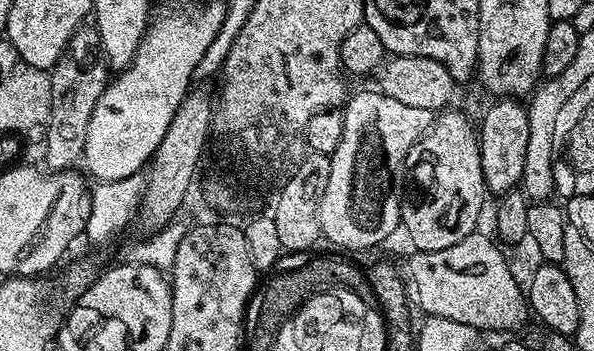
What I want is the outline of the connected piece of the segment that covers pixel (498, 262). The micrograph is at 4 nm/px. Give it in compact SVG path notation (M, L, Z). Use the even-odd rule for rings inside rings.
M473 232L455 242L455 246L447 246L447 250L414 251L409 260L409 272L407 268L407 280L416 307L420 311L422 308L426 317L463 322L482 333L513 334L516 328L524 329L530 323L529 302L522 285L521 288L517 285L504 254L497 249L498 241L492 235L484 236L483 232Z

